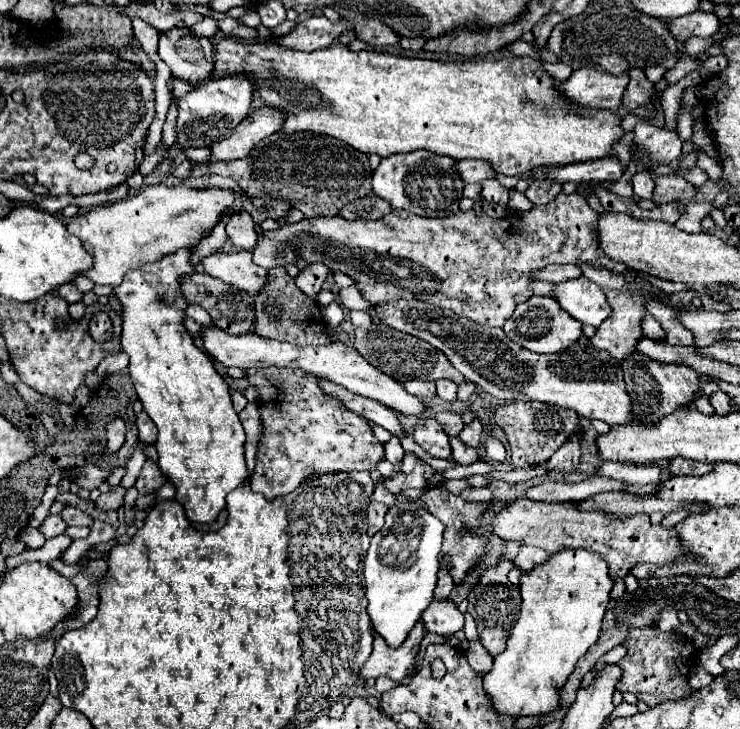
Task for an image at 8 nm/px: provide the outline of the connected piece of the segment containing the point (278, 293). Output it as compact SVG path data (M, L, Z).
M272 268L268 272L268 288L256 296L256 328L254 332L272 340L290 344L328 344L328 328L322 320L318 302L310 300L296 284L294 278L284 268Z

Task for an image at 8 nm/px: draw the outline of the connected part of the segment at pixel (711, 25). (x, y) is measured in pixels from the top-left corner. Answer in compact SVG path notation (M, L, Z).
M692 12L688 16L680 16L676 20L668 22L668 28L672 28L672 34L680 44L692 36L714 36L720 28L722 22L716 18L714 12Z

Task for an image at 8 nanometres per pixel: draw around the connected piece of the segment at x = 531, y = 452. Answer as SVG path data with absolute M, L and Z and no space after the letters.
M518 400L498 406L494 418L508 438L512 450L512 464L516 468L524 468L548 460L556 452L556 448L560 448L560 444L564 444L564 440L580 428L580 418L576 416L576 412L568 412L564 408L552 408L552 404L540 404L540 402Z

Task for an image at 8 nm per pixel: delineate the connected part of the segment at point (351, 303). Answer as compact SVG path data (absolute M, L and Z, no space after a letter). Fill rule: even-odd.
M355 285L342 288L339 290L339 300L344 307L349 310L360 310L366 312L370 316L375 316L375 308L366 302Z

